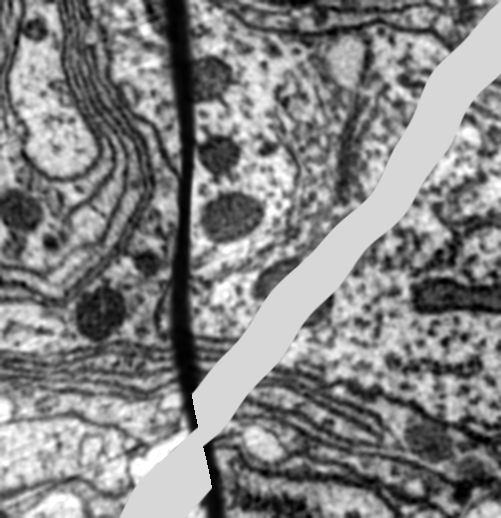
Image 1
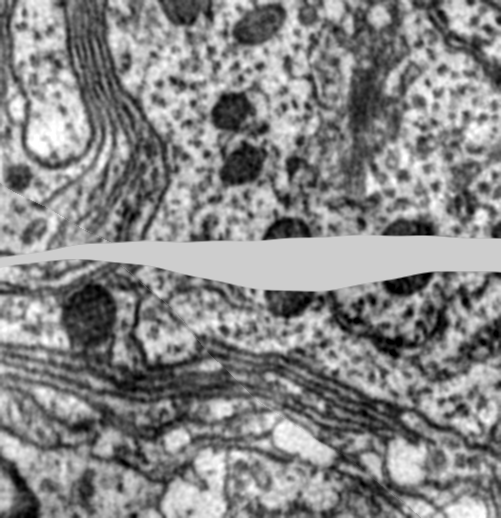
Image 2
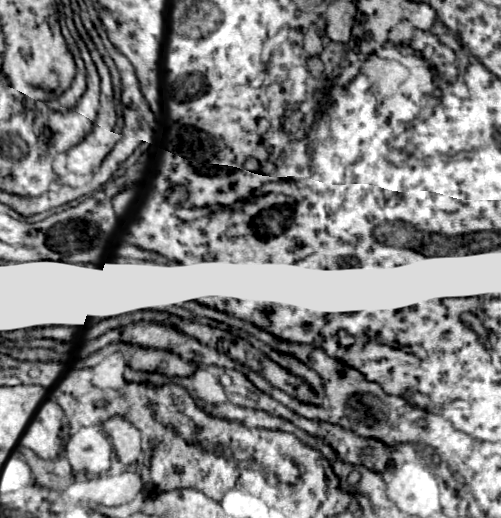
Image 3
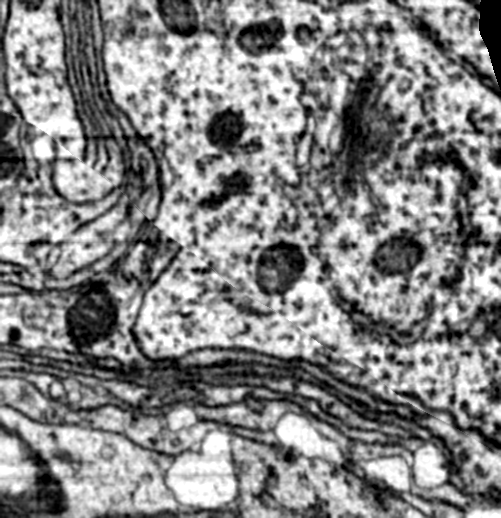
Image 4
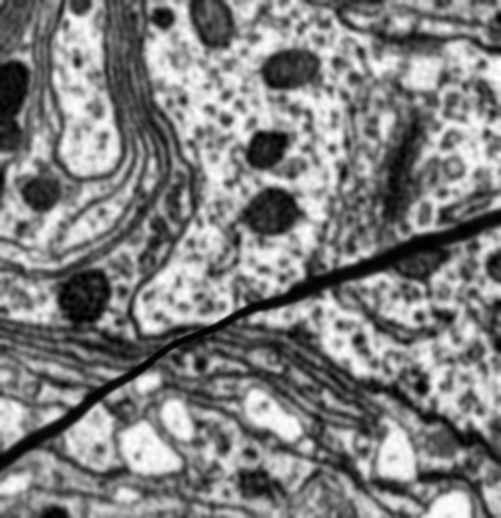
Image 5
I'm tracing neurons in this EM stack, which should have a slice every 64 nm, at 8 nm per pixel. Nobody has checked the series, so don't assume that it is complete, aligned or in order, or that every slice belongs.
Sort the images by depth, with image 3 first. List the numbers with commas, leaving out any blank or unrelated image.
3, 1, 5, 2, 4

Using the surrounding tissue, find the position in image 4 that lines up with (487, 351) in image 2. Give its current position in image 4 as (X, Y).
(481, 328)

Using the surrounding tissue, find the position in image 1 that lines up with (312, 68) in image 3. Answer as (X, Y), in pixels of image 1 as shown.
(331, 117)

